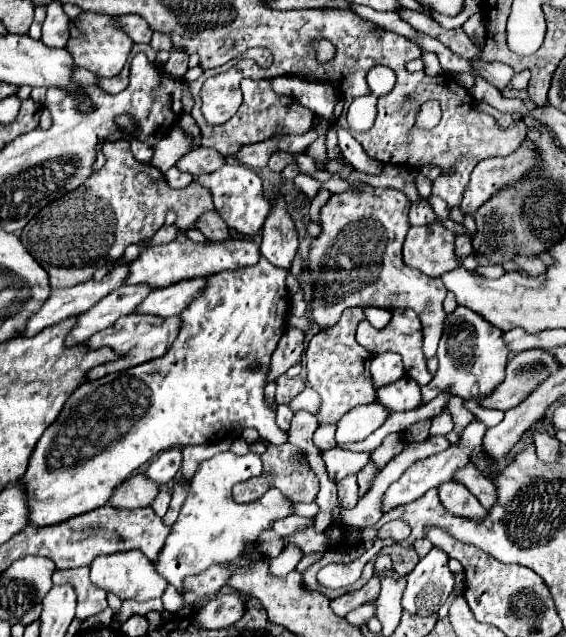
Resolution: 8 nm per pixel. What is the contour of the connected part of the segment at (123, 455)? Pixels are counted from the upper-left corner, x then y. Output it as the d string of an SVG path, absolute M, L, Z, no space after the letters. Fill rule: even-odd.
M264 257L248 269L208 277L204 291L180 313L180 333L164 357L80 385L66 401L52 427L42 433L32 451L28 471L16 483L28 497L28 525L58 525L68 517L104 507L114 489L158 453L172 447L224 441L232 435L230 425L236 421L244 427L258 429L260 437L272 445L286 443L288 433L276 425L274 411L264 401L270 357L286 331L286 315L290 311L286 277L286 269L272 265Z

